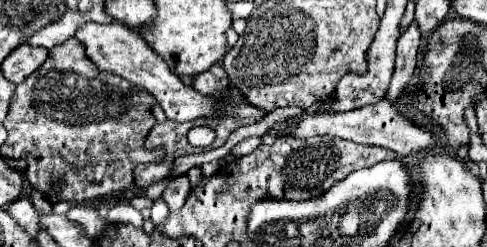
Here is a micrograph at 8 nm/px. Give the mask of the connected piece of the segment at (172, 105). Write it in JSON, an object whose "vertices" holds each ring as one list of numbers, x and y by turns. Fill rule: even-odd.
{"vertices":[[111,22,111,24,85,24,83,28,77,30,75,38,85,44,85,52,87,56,105,72,113,72,125,80,129,80,131,84,151,92,155,96,155,100,159,102,159,106,163,108,165,116,169,120,175,122,193,122,199,118,207,118,207,120,215,120,221,122,227,118,225,108,223,108,223,100,215,98,215,96,205,96,201,92,195,92,195,88,185,86,165,64,165,60,153,52,143,40,141,36,137,36,135,32,131,32,129,28]]}

